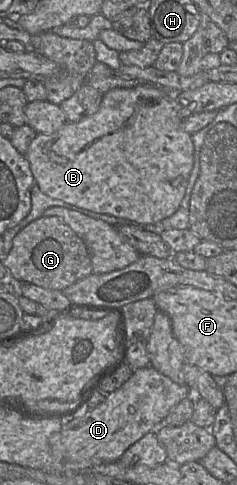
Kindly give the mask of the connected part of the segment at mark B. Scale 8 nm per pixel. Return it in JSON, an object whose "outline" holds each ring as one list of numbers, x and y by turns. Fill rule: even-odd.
{"outline":[[141,82,132,88,113,88,103,94,100,107,93,115,85,117,78,122,66,122,59,130,52,134,37,133,25,156,40,191,53,199,59,199,95,213,109,214,127,219,138,225,156,224,173,215,180,207,186,193,186,187,194,163,192,135,182,129,182,121,184,119,179,117,180,105,177,102,177,96,180,92,165,89,147,82]]}

